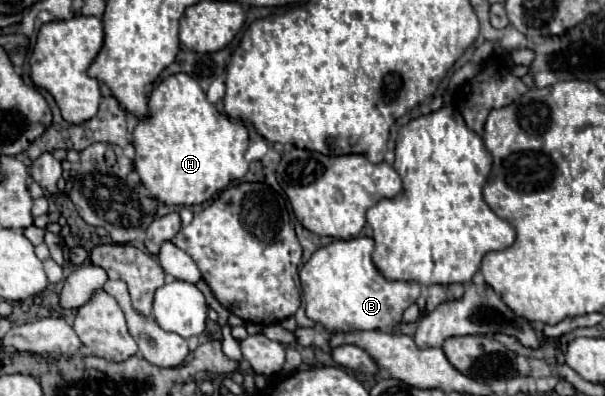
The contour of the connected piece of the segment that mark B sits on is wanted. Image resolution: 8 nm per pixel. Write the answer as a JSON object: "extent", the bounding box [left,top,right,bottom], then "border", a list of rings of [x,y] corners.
{"extent":[299,237,421,333],"border":[[[369,237],[333,241],[331,245],[313,253],[313,257],[299,271],[309,319],[327,329],[337,329],[343,333],[371,329],[389,331],[401,321],[403,311],[421,295],[421,285],[413,281],[383,279],[371,261],[371,253],[373,239]]]}

